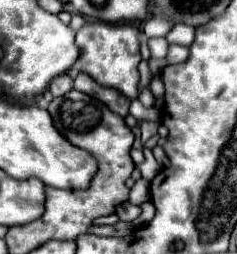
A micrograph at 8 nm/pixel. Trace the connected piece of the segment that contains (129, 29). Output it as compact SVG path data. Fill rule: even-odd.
M86 23L76 33L76 45L80 47L80 59L78 69L86 75L90 75L96 83L104 87L112 87L126 95L128 99L138 99L138 63L140 63L140 31L134 25L128 23Z

